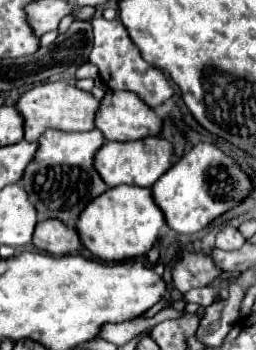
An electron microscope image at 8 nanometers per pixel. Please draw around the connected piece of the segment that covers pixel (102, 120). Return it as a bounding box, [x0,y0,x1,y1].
[95,91,161,141]

